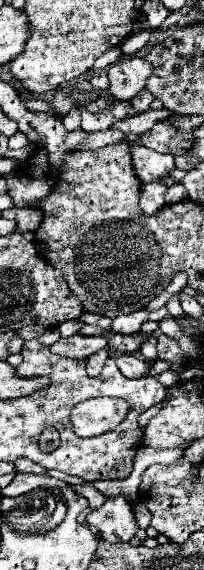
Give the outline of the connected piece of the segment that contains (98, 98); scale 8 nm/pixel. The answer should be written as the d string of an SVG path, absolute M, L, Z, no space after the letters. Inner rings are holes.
M77 80L55 92L53 108L59 116L65 116L73 106L81 108L81 128L85 132L109 130L117 120L137 114L131 102L115 100L109 90L95 90L89 80Z

